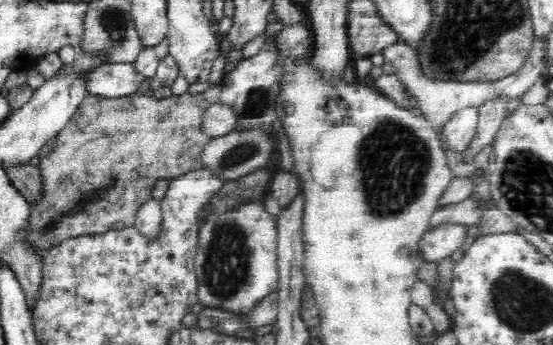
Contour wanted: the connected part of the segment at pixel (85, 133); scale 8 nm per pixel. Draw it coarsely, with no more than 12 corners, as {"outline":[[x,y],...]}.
{"outline":[[204,92],[91,95],[39,153],[32,241],[132,229],[195,170]]}

